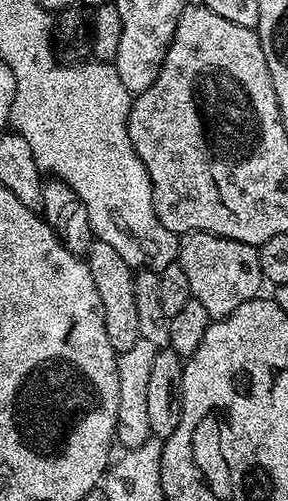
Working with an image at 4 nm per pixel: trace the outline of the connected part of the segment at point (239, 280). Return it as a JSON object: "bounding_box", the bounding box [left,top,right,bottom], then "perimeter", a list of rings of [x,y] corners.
{"bounding_box":[176,231,263,320],"perimeter":[[[189,231],[177,240],[176,262],[188,277],[190,298],[208,309],[211,320],[227,319],[233,311],[263,294],[258,247],[203,231]]]}

